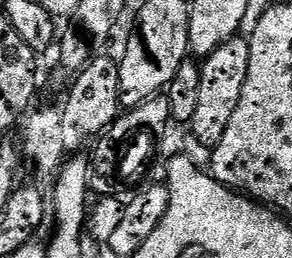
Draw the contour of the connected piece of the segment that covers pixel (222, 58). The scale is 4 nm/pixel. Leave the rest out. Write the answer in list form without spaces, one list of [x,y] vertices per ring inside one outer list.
[[[237,35],[219,45],[214,52],[203,58],[199,66],[200,82],[197,91],[197,106],[190,122],[190,133],[198,139],[198,143],[214,147],[226,135],[226,127],[230,123],[230,115],[234,115],[234,107],[238,107],[238,99],[242,95],[242,83],[246,83],[246,71],[250,63],[250,47],[248,37]]]

